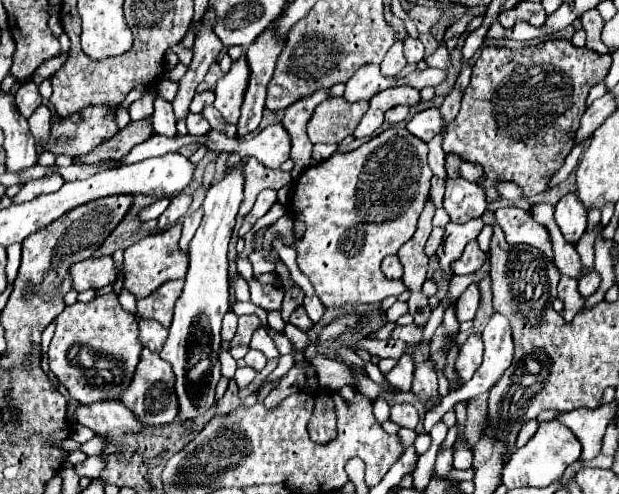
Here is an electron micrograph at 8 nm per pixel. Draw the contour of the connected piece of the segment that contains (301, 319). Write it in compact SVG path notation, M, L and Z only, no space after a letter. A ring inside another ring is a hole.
M302 305L295 309L290 317L290 322L304 332L307 332L313 326L313 322Z

